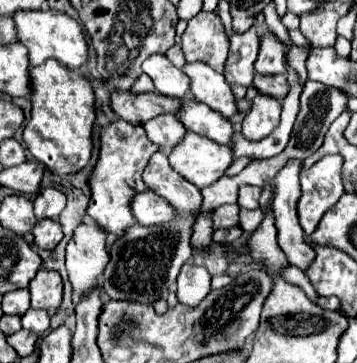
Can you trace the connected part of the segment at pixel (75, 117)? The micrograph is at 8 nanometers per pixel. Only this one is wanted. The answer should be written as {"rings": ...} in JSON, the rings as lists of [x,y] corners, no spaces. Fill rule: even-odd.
{"rings":[[[54,59],[30,69],[32,77],[32,119],[24,127],[24,143],[32,157],[54,175],[72,175],[84,169],[92,157],[92,127],[96,121],[94,91],[78,71],[60,67]]]}

